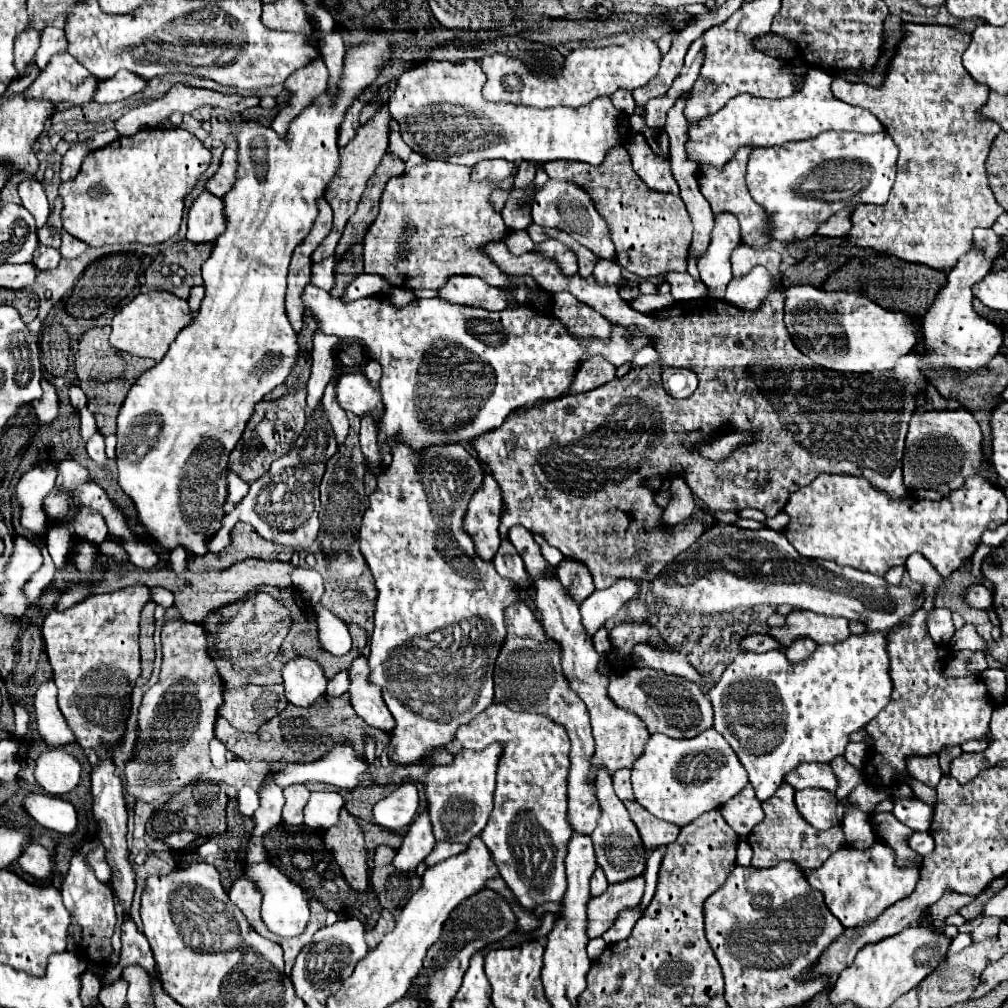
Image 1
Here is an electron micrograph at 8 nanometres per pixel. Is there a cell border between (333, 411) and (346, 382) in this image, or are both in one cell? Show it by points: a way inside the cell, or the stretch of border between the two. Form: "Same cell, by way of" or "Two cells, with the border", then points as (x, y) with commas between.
Two cells, with the border (333, 386), (335, 390), (336, 400), (339, 402), (339, 405), (346, 412)

